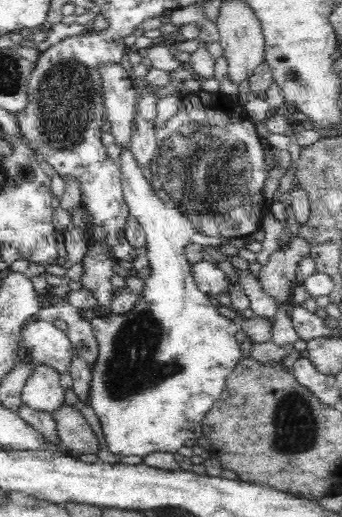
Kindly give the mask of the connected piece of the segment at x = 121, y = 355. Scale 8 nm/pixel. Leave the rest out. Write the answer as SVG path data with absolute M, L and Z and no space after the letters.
M107 62L98 65L96 70L98 75L102 76L105 119L111 123L113 141L121 147L117 164L122 170L123 196L129 212L140 222L146 235L145 247L148 250L151 271L134 310L124 312L124 315L114 312L110 317L94 317L91 321L99 350L94 365L91 365L89 406L98 416L108 451L113 455L138 455L143 458L157 451L174 454L186 443L186 439L203 439L202 419L222 395L226 379L243 357L241 343L236 340L236 331L240 327L234 321L222 317L211 305L210 296L196 286L191 264L185 257L188 245L194 243L204 247L210 245L213 240L197 233L191 221L180 210L167 206L157 196L156 190L146 180L135 155L131 152L130 121L137 114L137 102L142 92L134 86L128 65Z

